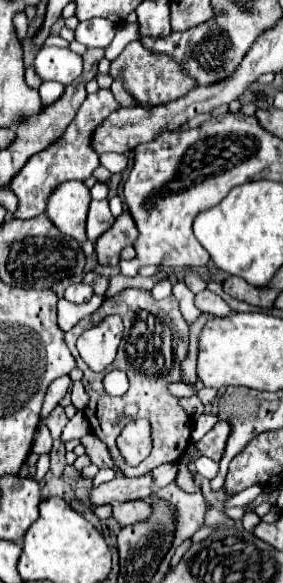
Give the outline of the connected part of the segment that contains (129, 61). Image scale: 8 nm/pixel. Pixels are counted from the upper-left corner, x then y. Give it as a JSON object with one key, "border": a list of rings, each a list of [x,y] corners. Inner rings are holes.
{"border":[[[131,42],[117,60],[111,62],[111,76],[115,78],[119,74],[119,70],[125,70],[123,78],[125,78],[125,90],[129,90],[139,104],[165,104],[171,100],[177,100],[179,96],[183,96],[185,92],[189,92],[191,88],[195,88],[193,80],[189,80],[189,76],[185,76],[181,72],[181,68],[177,68],[177,64],[165,56],[165,54],[153,54],[149,50],[145,50],[141,46],[141,42]]]}

